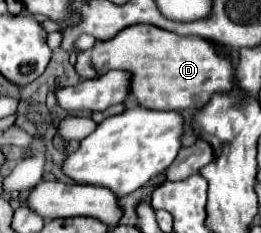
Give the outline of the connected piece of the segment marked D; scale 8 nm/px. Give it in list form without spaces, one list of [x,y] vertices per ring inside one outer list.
[[[131,25],[113,37],[113,41],[95,43],[91,51],[79,53],[75,69],[87,79],[101,77],[111,69],[131,71],[131,95],[139,105],[157,111],[203,109],[215,93],[229,93],[235,85],[235,65],[217,51],[213,41],[195,35],[177,35],[155,25]]]

